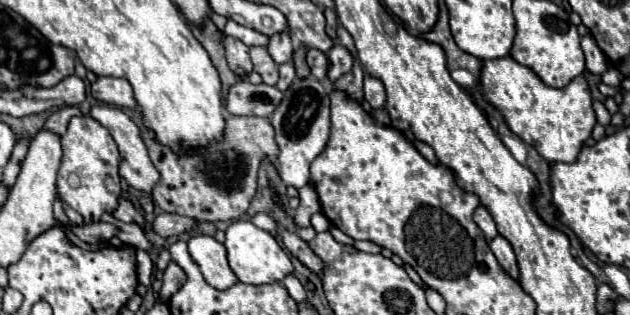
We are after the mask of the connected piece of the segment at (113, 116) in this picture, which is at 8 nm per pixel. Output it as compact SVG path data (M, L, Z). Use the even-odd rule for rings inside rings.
M109 104L91 106L89 116L103 124L117 142L121 154L119 174L127 180L127 184L137 188L139 192L151 192L153 184L159 182L159 172L149 160L147 146L139 136L141 130L129 120L123 110Z

